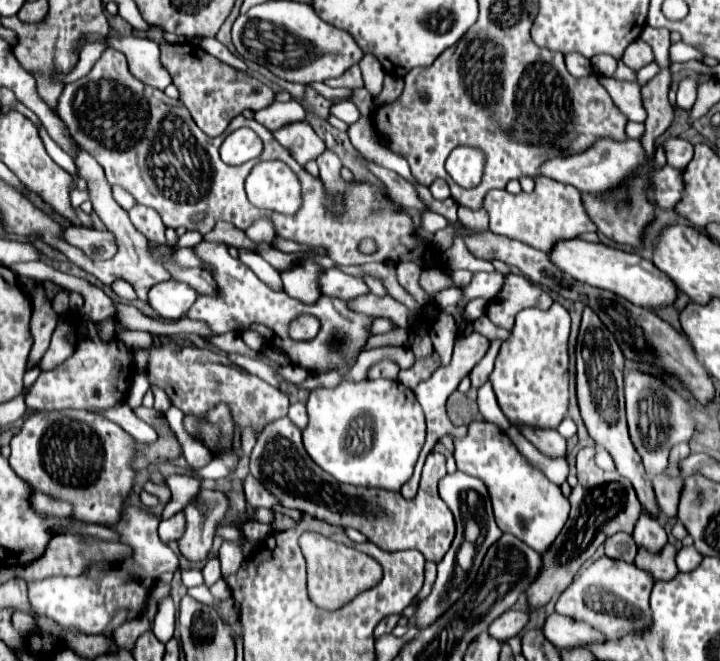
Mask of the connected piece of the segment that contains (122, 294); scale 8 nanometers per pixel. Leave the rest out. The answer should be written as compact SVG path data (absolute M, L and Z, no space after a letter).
M116 280L110 284L110 288L114 290L114 294L122 300L122 302L134 302L136 300L136 292L132 288L132 284L128 284L126 280Z

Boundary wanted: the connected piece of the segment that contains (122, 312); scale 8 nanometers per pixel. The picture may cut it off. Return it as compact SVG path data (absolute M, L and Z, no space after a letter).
M116 304L118 320L128 330L144 330L152 334L170 334L170 322L158 322L158 318L148 318L132 304Z

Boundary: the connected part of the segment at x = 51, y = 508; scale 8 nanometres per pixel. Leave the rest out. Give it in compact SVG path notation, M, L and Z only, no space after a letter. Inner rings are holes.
M35 492L30 498L30 502L34 510L38 513L46 515L54 515L66 517L72 515L73 508L70 503L54 500L50 496L42 493Z

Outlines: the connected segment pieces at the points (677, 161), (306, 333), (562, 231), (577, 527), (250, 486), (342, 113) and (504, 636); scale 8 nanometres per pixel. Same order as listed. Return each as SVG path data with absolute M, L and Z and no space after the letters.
M670 138L666 140L664 144L666 148L666 158L668 158L668 164L678 168L678 170L684 170L688 166L688 162L692 160L692 144L682 140L682 138Z
M298 316L290 322L288 326L288 334L292 340L312 340L320 330L320 322L316 320L316 316Z
M540 176L540 180L536 180L532 194L508 194L506 190L488 192L484 198L484 210L488 212L489 229L494 234L520 240L544 252L550 252L562 240L576 238L584 232L596 232L596 226L584 212L582 194L568 184L560 184L546 176Z
M582 448L576 456L576 470L578 470L578 484L572 488L568 500L570 500L570 516L554 540L554 544L542 554L542 568L538 570L538 576L526 590L528 608L540 610L544 608L554 592L560 594L564 588L572 582L580 566L594 556L596 548L604 544L606 538L616 534L618 530L632 534L632 528L640 516L640 502L636 498L636 492L624 476L614 472L604 472L594 464L594 448Z
M248 476L248 478L244 480L244 494L246 494L246 502L248 502L252 508L264 507L274 511L273 507L280 503L268 490L264 492L262 484L260 484L258 480L254 480L252 476Z
M338 102L336 106L330 108L330 114L340 118L340 120L344 120L348 126L360 120L360 110L356 108L354 102Z
M508 610L508 612L504 612L502 616L498 616L498 618L490 624L488 632L490 632L490 636L494 636L496 640L506 642L510 636L518 636L518 634L522 632L522 628L528 624L528 620L530 620L530 614L528 614L528 612Z

